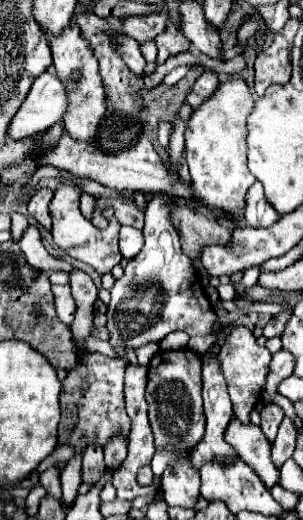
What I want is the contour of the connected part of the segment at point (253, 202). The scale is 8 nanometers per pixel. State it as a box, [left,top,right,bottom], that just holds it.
[244,181,280,227]

